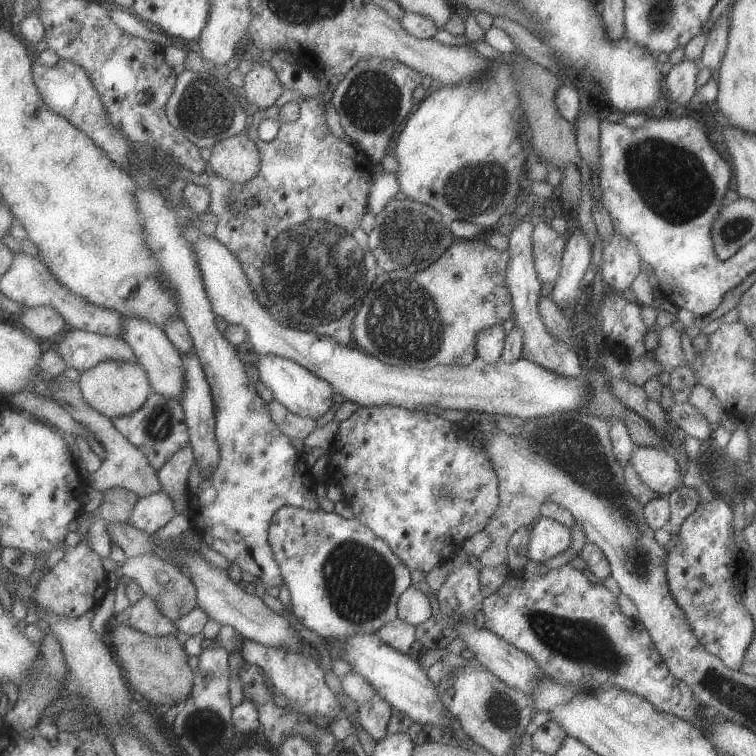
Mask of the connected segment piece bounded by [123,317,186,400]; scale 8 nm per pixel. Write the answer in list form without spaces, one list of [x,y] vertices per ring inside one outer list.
[[[124,317],[123,338],[134,348],[138,362],[146,368],[154,390],[166,397],[182,400],[186,389],[184,358],[182,352],[168,338],[164,328],[137,317]]]

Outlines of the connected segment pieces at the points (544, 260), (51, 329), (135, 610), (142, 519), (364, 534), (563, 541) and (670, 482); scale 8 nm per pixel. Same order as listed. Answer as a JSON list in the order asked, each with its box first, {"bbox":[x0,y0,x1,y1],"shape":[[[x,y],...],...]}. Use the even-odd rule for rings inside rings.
[{"bbox":[532,223,564,284],"shape":[[[544,223],[532,227],[532,257],[537,278],[555,284],[560,271],[564,238]]]},{"bbox":[21,305,69,341],"shape":[[[41,305],[29,308],[22,306],[21,323],[41,341],[51,340],[59,332],[69,330],[66,318],[53,306]]]},{"bbox":[128,594,187,642],"shape":[[[147,594],[131,606],[128,623],[141,632],[156,637],[177,635],[183,642],[187,638],[187,634],[179,631],[176,624],[159,610],[154,598]]]},{"bbox":[129,490,177,535],"shape":[[[164,490],[140,497],[140,501],[135,505],[129,524],[136,529],[153,535],[159,532],[165,524],[173,520],[177,515],[174,500]]]},{"bbox":[270,505,414,639],"shape":[[[293,505],[283,507],[274,516],[272,525],[270,526],[270,543],[274,548],[275,558],[278,560],[282,568],[282,575],[286,580],[286,586],[291,592],[292,610],[298,620],[308,629],[316,632],[323,639],[345,639],[361,633],[376,633],[382,626],[389,624],[400,618],[398,604],[402,598],[402,594],[414,583],[412,577],[412,569],[395,554],[394,549],[390,544],[377,536],[372,528],[369,528],[363,521],[360,521],[356,516],[351,519],[343,518],[334,512],[328,513],[325,510],[317,509],[310,511],[304,508],[297,508]]]},{"bbox":[527,517,570,563],"shape":[[[539,517],[527,545],[529,561],[544,563],[570,546],[570,528],[549,517]]]},{"bbox":[628,445,682,496],"shape":[[[634,445],[628,462],[637,476],[658,496],[669,494],[680,485],[682,475],[673,455],[663,447]]]}]

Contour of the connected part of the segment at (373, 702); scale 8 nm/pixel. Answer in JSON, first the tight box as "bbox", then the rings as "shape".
{"bbox":[359,693,394,742],"shape":[[[376,693],[369,702],[359,707],[359,727],[363,727],[375,741],[379,742],[390,733],[389,723],[394,710],[388,700]]]}

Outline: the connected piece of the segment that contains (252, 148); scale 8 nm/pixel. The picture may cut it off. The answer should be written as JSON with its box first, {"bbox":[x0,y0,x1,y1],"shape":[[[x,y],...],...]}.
{"bbox":[210,132,263,183],"shape":[[[248,132],[218,142],[211,148],[210,171],[234,183],[254,179],[262,167],[263,156]]]}

